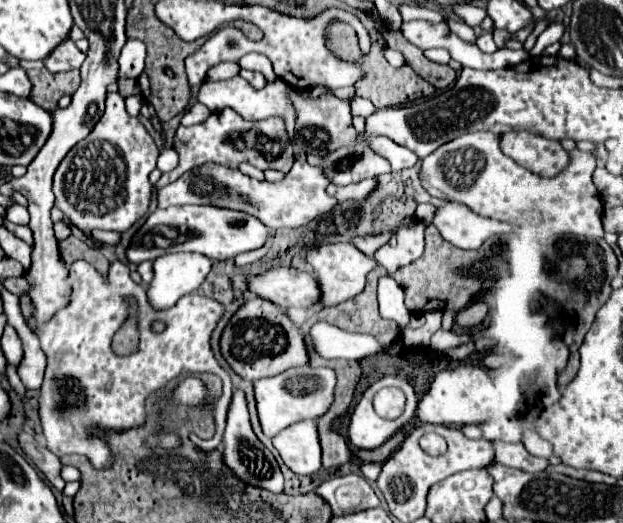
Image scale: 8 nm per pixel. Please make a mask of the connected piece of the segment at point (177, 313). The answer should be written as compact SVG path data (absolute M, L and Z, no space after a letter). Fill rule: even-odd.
M75 260L69 266L69 282L71 282L71 300L65 308L55 312L55 316L43 324L37 324L33 318L33 304L29 296L19 298L19 306L23 312L23 318L27 326L37 334L41 348L47 356L47 368L45 368L45 380L41 386L41 398L39 398L39 416L43 434L47 440L47 448L55 456L65 454L85 454L95 468L107 468L111 464L111 450L105 446L103 438L99 436L87 436L87 428L113 428L113 430L129 430L135 426L141 426L145 422L145 398L153 394L159 388L165 388L171 380L181 378L185 374L201 374L211 372L221 376L225 370L219 366L217 358L211 350L211 334L225 314L225 308L221 302L209 298L209 296L183 296L175 306L167 308L167 312L151 312L151 304L147 304L147 292L135 284L129 276L129 268L123 262L113 262L109 268L109 276L103 278L91 264L85 260ZM131 294L137 298L139 304L139 350L129 356L117 356L111 350L113 334L121 328L121 324L127 318L127 302L125 296ZM163 320L167 322L165 332L153 334L151 322Z

